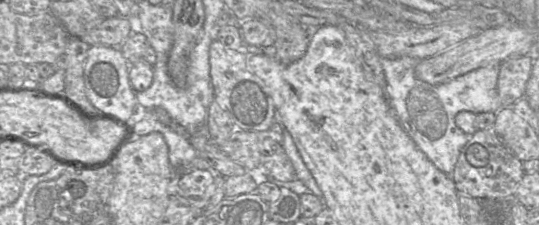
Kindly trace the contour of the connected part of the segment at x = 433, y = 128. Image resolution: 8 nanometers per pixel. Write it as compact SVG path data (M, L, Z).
M381 57L386 79L384 92L402 128L416 146L440 171L451 176L460 150L471 136L457 127L455 116L461 111L497 113L503 108L497 92L500 64L484 66L446 83L431 85L416 78L418 61L412 57Z

